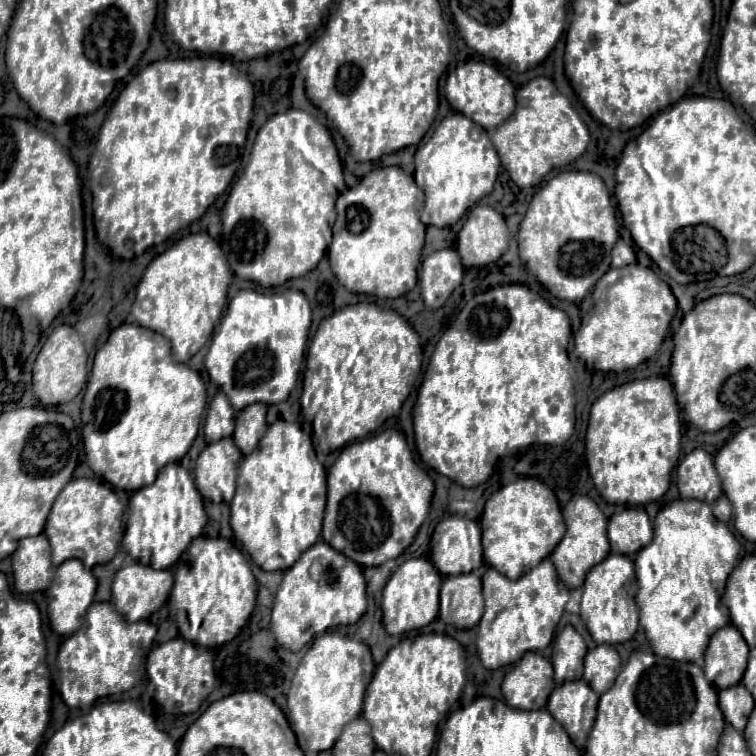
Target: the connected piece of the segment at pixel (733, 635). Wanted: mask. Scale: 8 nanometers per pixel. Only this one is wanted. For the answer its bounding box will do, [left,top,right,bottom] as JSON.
[704,626,748,690]

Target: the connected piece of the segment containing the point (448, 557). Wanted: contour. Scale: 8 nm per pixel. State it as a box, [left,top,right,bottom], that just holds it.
[430,516,484,576]

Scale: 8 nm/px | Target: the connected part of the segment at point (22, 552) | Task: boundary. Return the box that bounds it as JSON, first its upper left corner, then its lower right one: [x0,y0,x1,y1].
[12,534,52,592]

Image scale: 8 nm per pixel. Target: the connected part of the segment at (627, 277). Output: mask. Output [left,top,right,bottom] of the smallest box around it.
[574,264,676,372]

